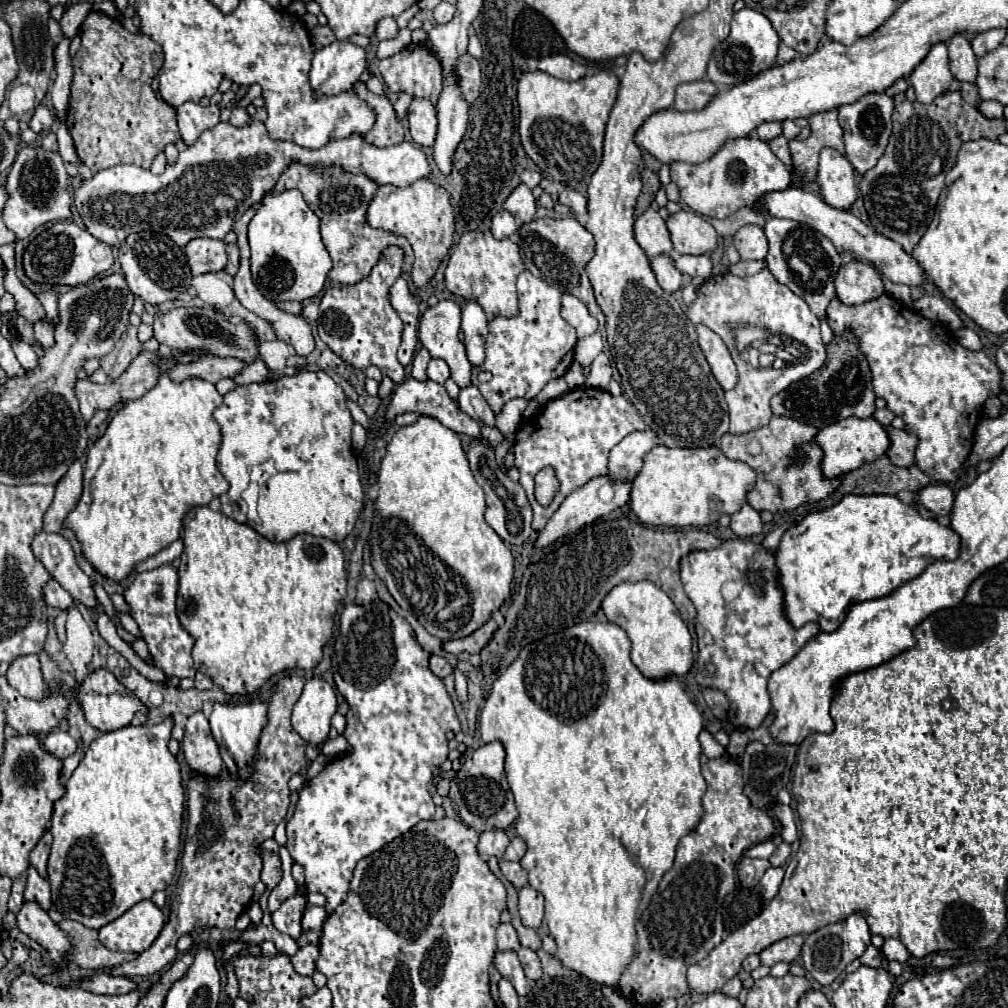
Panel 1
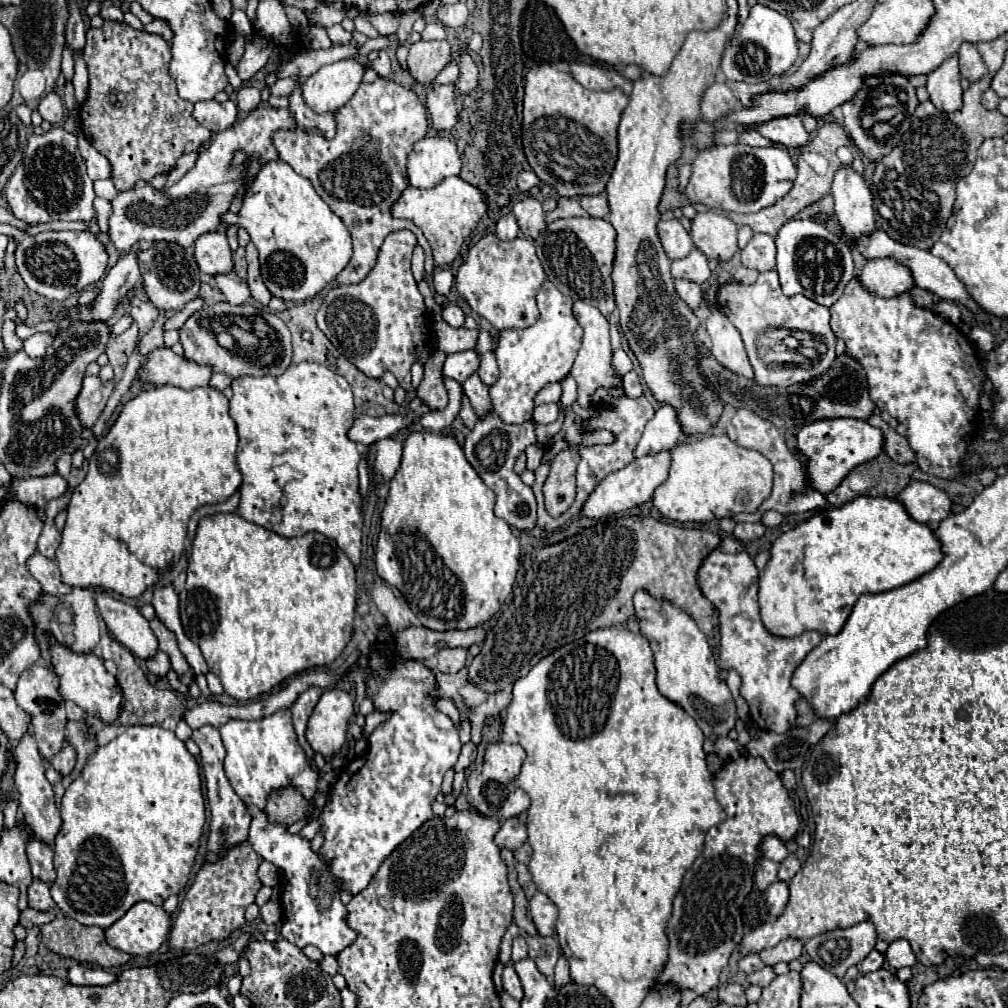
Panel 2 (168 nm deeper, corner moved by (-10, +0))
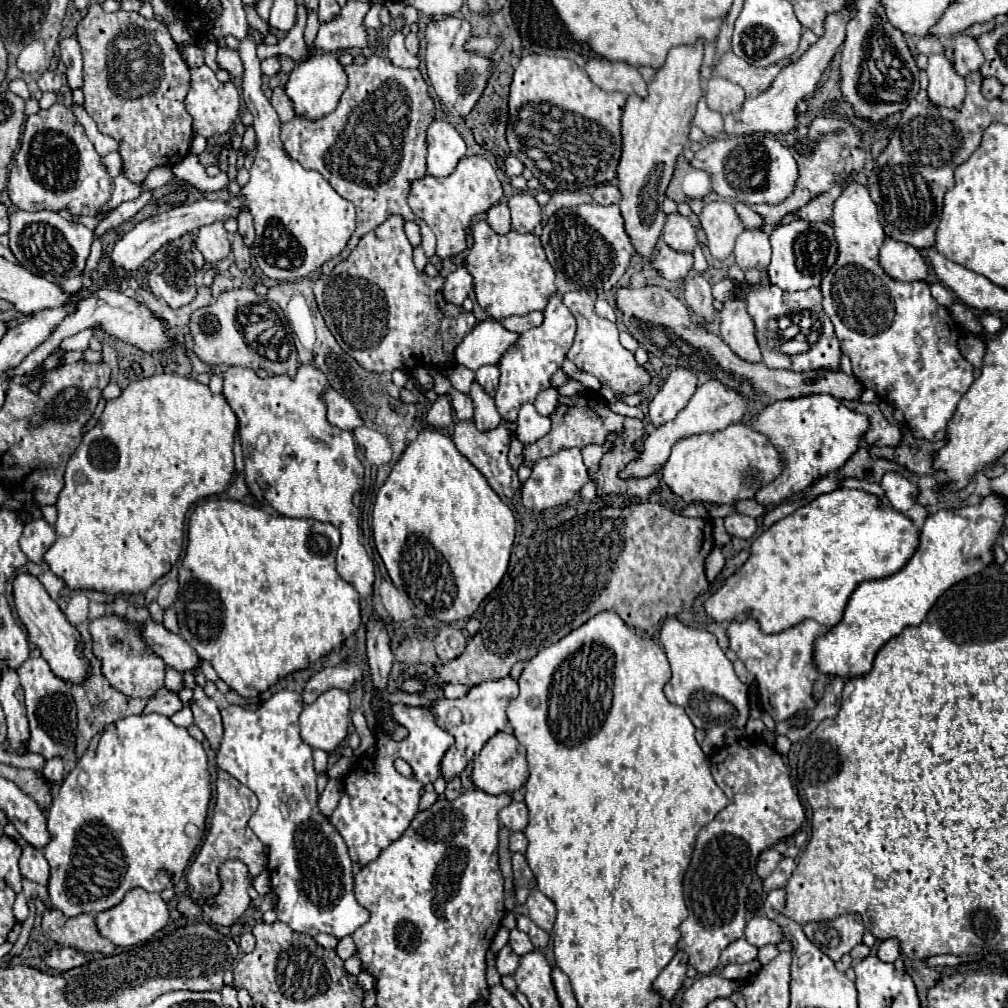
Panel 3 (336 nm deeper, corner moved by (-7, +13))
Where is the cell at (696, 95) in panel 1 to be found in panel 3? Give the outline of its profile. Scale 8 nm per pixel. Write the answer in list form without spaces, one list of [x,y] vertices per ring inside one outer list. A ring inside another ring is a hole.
[[[713,76],[707,82],[707,90],[705,90],[705,100],[707,106],[719,114],[731,114],[733,110],[741,108],[741,102],[745,100],[745,92],[741,86],[729,82],[727,78],[721,76]]]

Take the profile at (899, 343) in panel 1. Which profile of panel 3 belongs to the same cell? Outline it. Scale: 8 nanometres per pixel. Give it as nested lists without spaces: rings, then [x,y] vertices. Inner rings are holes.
[[[849,180],[843,184],[843,192],[841,196],[835,200],[835,210],[833,210],[833,228],[835,228],[835,238],[837,238],[837,244],[839,244],[839,256],[837,256],[837,262],[833,266],[833,270],[829,270],[829,274],[823,278],[821,282],[821,292],[823,292],[823,310],[825,314],[831,318],[833,326],[835,326],[835,334],[839,338],[839,344],[841,344],[841,350],[851,358],[851,364],[853,364],[853,374],[855,378],[863,384],[863,388],[871,388],[879,394],[881,400],[889,402],[893,408],[901,410],[905,414],[905,424],[909,428],[909,432],[915,436],[915,438],[923,438],[923,440],[929,440],[929,442],[937,442],[937,440],[943,440],[947,438],[947,422],[951,420],[951,416],[955,414],[955,408],[957,408],[957,402],[961,400],[961,396],[969,390],[969,386],[973,384],[973,366],[963,358],[963,354],[959,352],[959,338],[961,338],[961,328],[953,322],[951,314],[947,308],[939,306],[933,296],[929,294],[929,284],[927,282],[897,282],[897,280],[891,280],[881,266],[877,266],[877,256],[879,256],[879,246],[883,244],[885,240],[885,232],[883,232],[883,226],[879,222],[879,212],[877,212],[877,206],[875,202],[871,200],[869,196],[869,190],[867,186],[855,182],[855,180]]]

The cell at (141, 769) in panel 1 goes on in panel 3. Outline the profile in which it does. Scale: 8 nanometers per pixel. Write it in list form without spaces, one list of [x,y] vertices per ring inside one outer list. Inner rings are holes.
[[[161,714],[127,716],[109,724],[91,740],[77,766],[63,778],[47,814],[51,842],[43,848],[43,854],[51,866],[49,896],[53,908],[65,916],[97,914],[117,906],[131,888],[141,886],[147,892],[161,892],[177,884],[203,838],[209,800],[207,754],[185,728],[175,726]]]

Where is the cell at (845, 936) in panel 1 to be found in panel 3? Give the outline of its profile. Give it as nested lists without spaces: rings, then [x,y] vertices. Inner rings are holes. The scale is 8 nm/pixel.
[[[845,914],[827,922],[809,922],[803,926],[805,936],[833,962],[863,942],[865,926],[861,914]]]

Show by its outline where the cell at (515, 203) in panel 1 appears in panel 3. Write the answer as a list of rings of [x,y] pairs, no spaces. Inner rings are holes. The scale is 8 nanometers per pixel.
[[[519,192],[509,198],[513,228],[517,232],[533,232],[537,224],[541,224],[541,208],[533,194]]]

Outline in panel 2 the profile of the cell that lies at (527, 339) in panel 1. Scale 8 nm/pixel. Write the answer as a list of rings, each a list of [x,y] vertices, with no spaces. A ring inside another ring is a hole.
[[[546,281],[538,291],[536,299],[540,309],[538,323],[522,331],[516,329],[504,331],[496,345],[500,379],[490,387],[490,397],[492,397],[492,411],[504,423],[524,423],[532,419],[536,393],[552,381],[562,381],[570,373],[570,367],[582,343],[582,327],[572,315],[570,297],[562,295],[550,281]]]

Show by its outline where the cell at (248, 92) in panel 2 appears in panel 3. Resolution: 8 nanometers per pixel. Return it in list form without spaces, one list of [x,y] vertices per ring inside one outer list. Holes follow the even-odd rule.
[[[219,48],[219,52],[217,52],[217,62],[219,62],[219,66],[223,68],[223,70],[227,70],[233,78],[237,78],[237,80],[241,80],[243,78],[243,62],[241,62],[241,58],[239,58],[239,54],[235,52],[235,50],[223,50],[223,48]]]

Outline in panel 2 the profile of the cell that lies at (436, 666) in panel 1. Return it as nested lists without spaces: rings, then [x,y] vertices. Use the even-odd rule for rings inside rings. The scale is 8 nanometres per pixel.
[[[464,647],[440,649],[436,655],[436,659],[438,659],[436,667],[442,673],[458,673],[466,665],[466,655],[468,655],[468,649],[464,649]]]

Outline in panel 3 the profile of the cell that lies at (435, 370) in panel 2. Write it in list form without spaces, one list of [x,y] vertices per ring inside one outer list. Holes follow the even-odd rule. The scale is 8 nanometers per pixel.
[[[445,394],[437,396],[433,408],[427,414],[427,420],[435,428],[443,428],[443,426],[451,424],[451,402],[449,402],[449,398]]]

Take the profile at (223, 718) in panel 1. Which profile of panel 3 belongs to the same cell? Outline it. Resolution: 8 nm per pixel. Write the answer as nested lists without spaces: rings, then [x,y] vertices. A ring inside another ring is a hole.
[[[279,690],[267,702],[263,702],[255,712],[241,706],[227,706],[221,710],[225,736],[217,752],[217,766],[245,784],[259,798],[259,808],[251,816],[249,826],[253,834],[263,842],[269,854],[269,874],[273,892],[277,894],[277,918],[285,922],[291,930],[315,936],[319,932],[331,934],[335,938],[351,936],[359,926],[369,920],[369,912],[361,908],[353,896],[353,872],[347,846],[331,826],[331,822],[319,814],[317,808],[317,786],[315,770],[311,758],[311,746],[299,736],[299,714],[303,710],[301,694]]]

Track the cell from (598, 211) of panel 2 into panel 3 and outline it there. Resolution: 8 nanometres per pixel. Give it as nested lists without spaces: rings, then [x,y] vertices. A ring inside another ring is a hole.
[[[607,182],[607,184],[599,184],[591,190],[591,198],[597,202],[597,204],[617,204],[621,200],[621,194],[617,190],[617,186],[613,182]]]

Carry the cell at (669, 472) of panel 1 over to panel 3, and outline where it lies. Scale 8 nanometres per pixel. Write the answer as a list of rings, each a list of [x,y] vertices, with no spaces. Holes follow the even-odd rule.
[[[737,422],[717,432],[703,432],[675,442],[669,460],[661,468],[661,480],[675,496],[685,502],[703,504],[733,504],[753,498],[763,486],[773,482],[783,470],[779,452],[769,438],[755,428]]]

